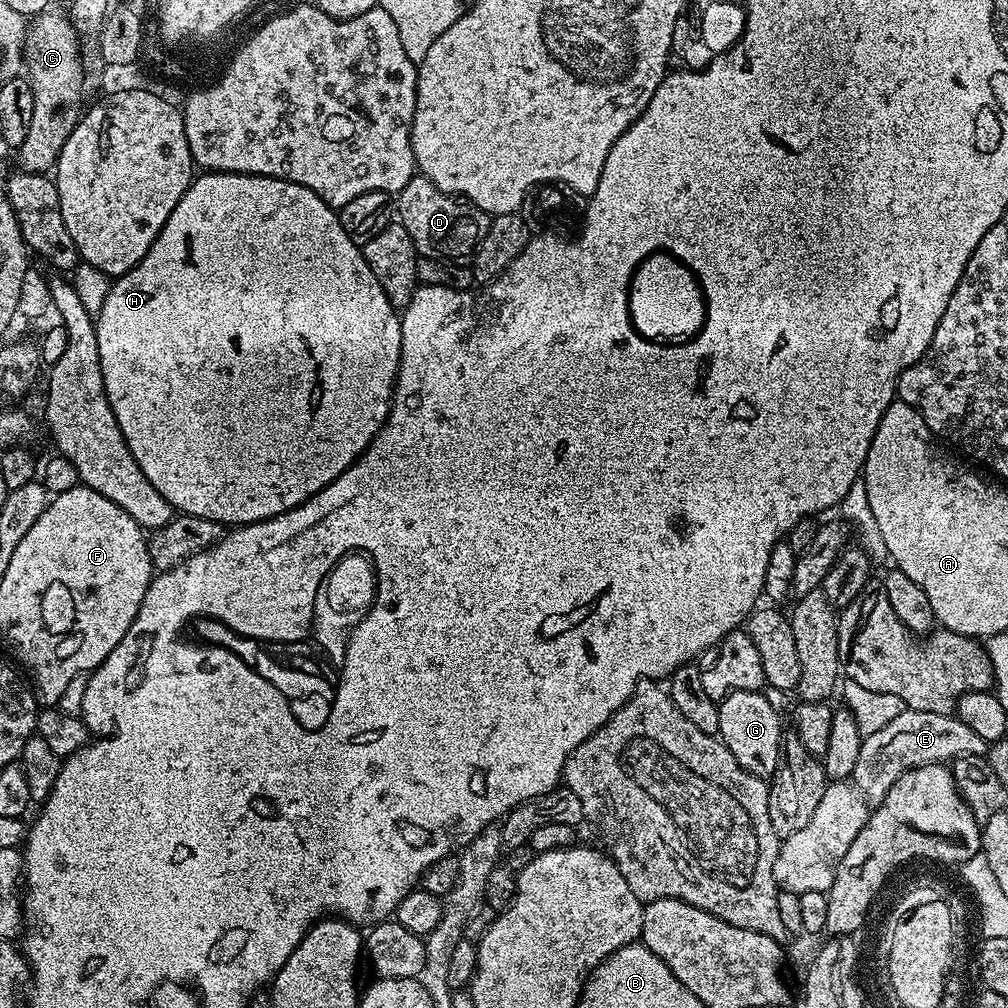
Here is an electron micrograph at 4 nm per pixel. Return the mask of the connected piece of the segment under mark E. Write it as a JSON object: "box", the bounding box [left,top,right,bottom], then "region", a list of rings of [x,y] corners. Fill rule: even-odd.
{"box":[850,710,989,806],"region":[[[905,710],[883,726],[882,730],[864,737],[850,780],[865,801],[875,806],[882,802],[882,798],[886,798],[890,786],[894,786],[902,774],[927,764],[947,765],[964,755],[983,756],[989,747],[989,741],[979,737],[955,714],[947,716]]]}

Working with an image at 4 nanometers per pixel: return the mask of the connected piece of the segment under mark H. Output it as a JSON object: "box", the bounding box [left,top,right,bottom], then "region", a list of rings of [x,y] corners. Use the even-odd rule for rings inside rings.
{"box":[94,172,402,526],"region":[[[204,172],[197,175],[189,184],[186,194],[174,206],[170,218],[162,226],[158,238],[146,250],[146,254],[126,274],[115,277],[109,286],[109,293],[102,303],[101,312],[94,318],[96,337],[98,338],[98,358],[102,362],[102,382],[106,386],[106,398],[110,402],[110,410],[114,410],[114,418],[122,430],[122,438],[126,438],[126,446],[130,446],[130,454],[134,454],[134,462],[142,466],[142,474],[150,478],[150,486],[170,502],[170,506],[177,512],[186,516],[197,516],[213,520],[216,524],[225,526],[243,526],[253,524],[266,518],[274,518],[286,510],[296,508],[302,502],[306,502],[318,490],[322,490],[338,474],[342,474],[350,465],[359,458],[370,446],[370,442],[378,434],[380,427],[388,420],[388,411],[392,405],[392,392],[396,388],[396,375],[400,365],[402,354],[402,330],[400,329],[400,312],[386,298],[378,278],[374,278],[374,270],[366,266],[361,245],[355,244],[346,234],[346,230],[340,228],[339,219],[334,218],[334,209],[324,203],[321,196],[316,196],[314,190],[294,186],[288,180],[274,180],[262,176],[251,176],[245,172]]]}

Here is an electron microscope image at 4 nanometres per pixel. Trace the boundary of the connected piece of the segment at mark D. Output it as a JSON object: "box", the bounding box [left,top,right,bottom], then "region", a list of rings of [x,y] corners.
{"box":[394,174,490,262],"region":[[[419,174],[412,176],[410,182],[395,193],[394,212],[400,215],[397,216],[398,223],[406,226],[406,234],[410,234],[420,256],[449,262],[464,262],[476,253],[482,238],[486,238],[490,219],[489,213],[483,212],[469,200],[438,190],[430,178]]]}

